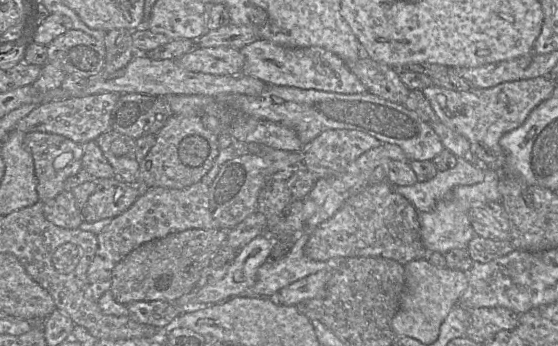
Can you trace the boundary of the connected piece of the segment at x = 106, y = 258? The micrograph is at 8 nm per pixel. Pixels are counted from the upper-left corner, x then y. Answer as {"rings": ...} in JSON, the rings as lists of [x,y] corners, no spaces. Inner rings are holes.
{"rings":[[[202,181],[183,189],[147,188],[128,210],[114,217],[96,235],[98,249],[87,272],[93,299],[98,301],[111,288],[114,267],[140,245],[187,229],[220,229],[210,212],[209,188]]]}

